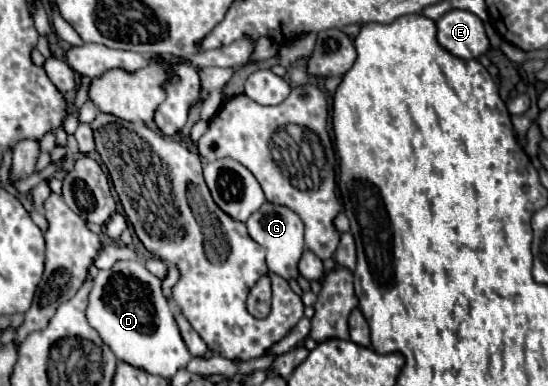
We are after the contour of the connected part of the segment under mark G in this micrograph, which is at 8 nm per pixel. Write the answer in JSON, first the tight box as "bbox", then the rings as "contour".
{"bbox":[247,203,303,279],"contour":[[[263,203],[259,211],[255,211],[247,221],[247,231],[255,243],[259,243],[267,251],[267,267],[269,271],[285,277],[295,279],[299,275],[297,261],[303,253],[303,221],[287,207]]]}

